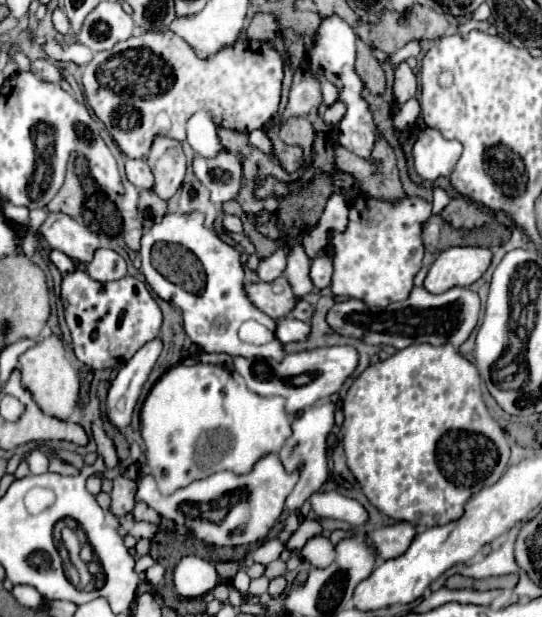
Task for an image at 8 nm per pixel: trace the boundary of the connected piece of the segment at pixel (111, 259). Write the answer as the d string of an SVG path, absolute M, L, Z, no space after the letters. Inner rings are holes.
M99 248L93 260L85 268L87 268L87 274L97 282L119 280L127 274L125 260L115 250L109 250L109 248Z

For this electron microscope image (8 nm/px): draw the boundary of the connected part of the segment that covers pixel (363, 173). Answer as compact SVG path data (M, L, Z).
M379 138L375 142L371 158L359 158L347 151L341 145L335 146L335 166L347 174L351 174L357 182L363 194L385 200L385 202L397 202L405 196L401 180L397 176L395 166L395 154L393 148L385 138Z

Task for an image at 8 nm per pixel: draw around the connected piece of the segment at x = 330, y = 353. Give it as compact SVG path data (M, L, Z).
M327 346L285 354L281 362L273 358L233 358L235 370L245 378L247 388L259 396L283 396L285 410L295 414L313 406L319 398L327 398L343 386L357 366L357 352L353 346Z

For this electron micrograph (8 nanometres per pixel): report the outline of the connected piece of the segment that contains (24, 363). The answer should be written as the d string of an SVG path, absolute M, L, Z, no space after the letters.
M51 334L47 338L39 340L33 348L25 350L19 356L19 370L23 376L21 378L23 386L27 390L31 390L33 400L39 404L39 408L49 416L67 420L79 400L81 382L79 382L79 374L75 372L71 362L65 358L65 350L63 350L61 340L55 334Z

